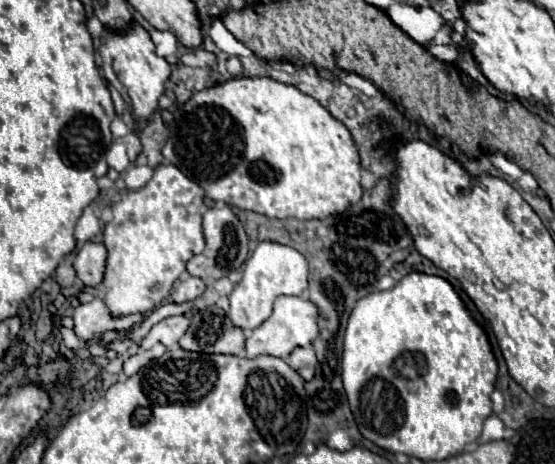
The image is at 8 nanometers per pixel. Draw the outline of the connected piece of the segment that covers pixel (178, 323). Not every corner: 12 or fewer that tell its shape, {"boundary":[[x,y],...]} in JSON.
{"boundary":[[170,316],[150,330],[152,346],[176,344],[184,336],[190,320]]}

